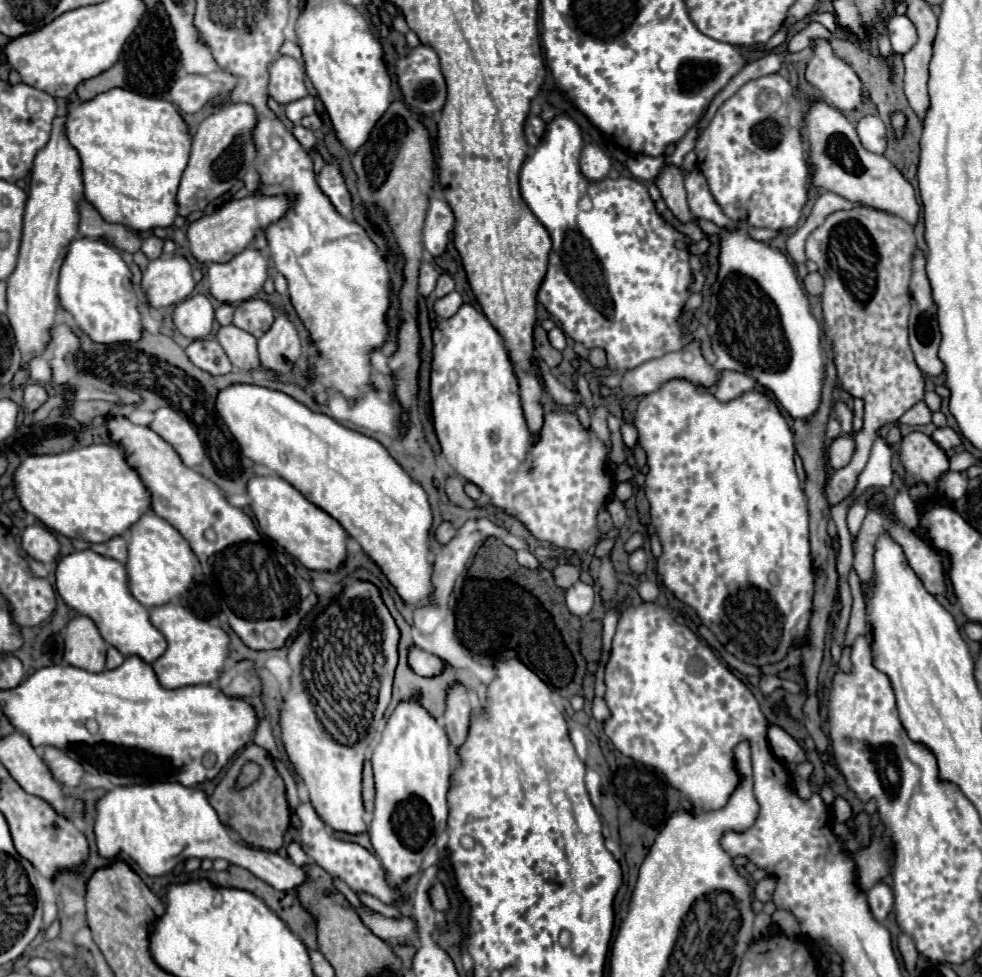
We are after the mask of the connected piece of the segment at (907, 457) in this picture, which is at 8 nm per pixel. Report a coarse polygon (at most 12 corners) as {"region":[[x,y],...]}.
{"region":[[922,432],[902,438],[906,484],[948,472],[946,452]]}

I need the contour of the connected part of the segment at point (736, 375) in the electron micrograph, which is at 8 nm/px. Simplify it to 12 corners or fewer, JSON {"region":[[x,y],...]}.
{"region":[[724,372],[716,398],[730,402],[756,388],[740,372]]}

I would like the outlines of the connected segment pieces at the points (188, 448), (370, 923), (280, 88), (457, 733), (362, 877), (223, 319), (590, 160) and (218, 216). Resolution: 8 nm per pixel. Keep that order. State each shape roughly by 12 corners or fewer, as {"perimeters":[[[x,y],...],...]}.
{"perimeters":[[[172,408],[156,410],[150,428],[188,468],[202,464],[204,448],[190,422]],[[354,906],[360,920],[382,940],[408,946],[418,938],[412,916],[386,918]],[[296,58],[270,66],[268,92],[278,104],[308,96]],[[462,686],[448,694],[448,708],[438,720],[452,750],[466,740],[472,704]],[[310,802],[292,810],[312,862],[384,904],[394,890],[366,848],[328,834]],[[222,304],[216,308],[220,326],[232,324],[234,306]],[[586,144],[580,168],[588,180],[604,180],[610,158],[596,144]],[[252,194],[188,228],[200,262],[228,262],[294,198]]]}

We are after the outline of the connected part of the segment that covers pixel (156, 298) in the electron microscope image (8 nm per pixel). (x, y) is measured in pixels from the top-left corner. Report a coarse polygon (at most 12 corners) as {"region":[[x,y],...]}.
{"region":[[178,254],[150,260],[142,292],[154,308],[186,300],[192,264]]}

